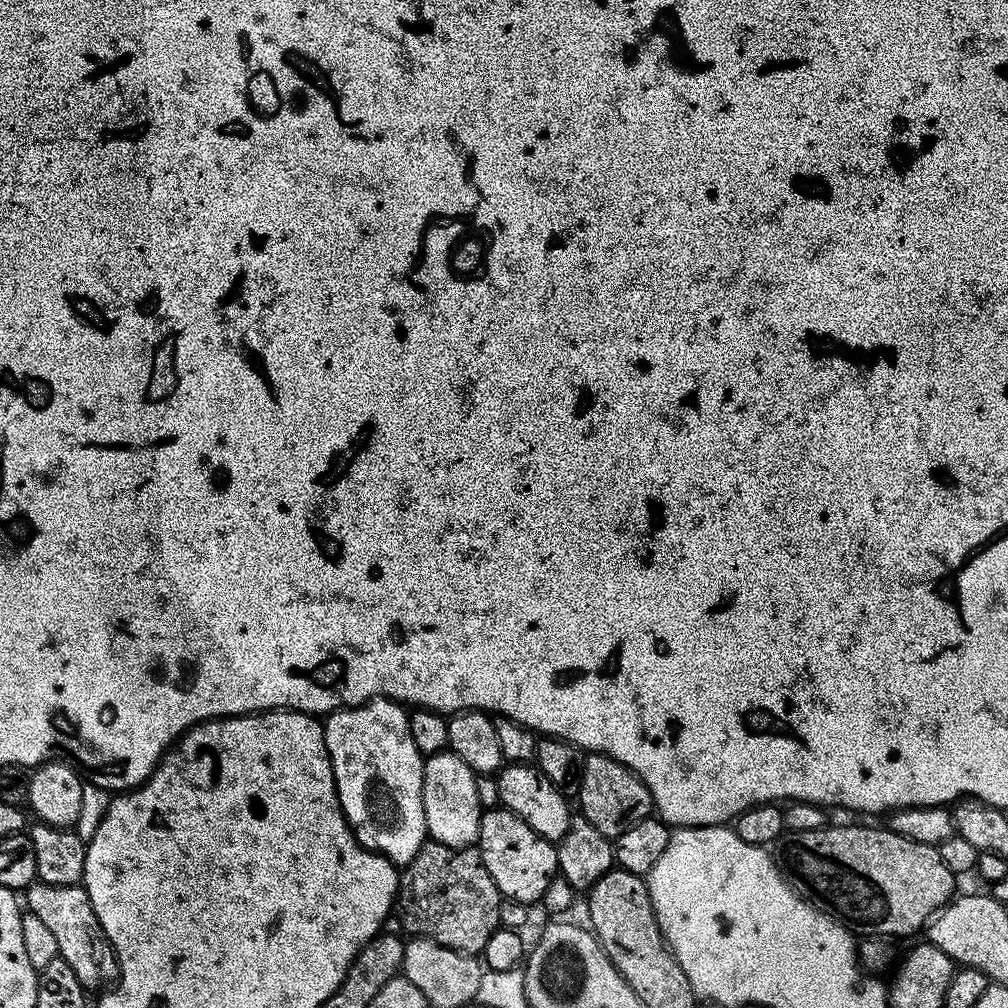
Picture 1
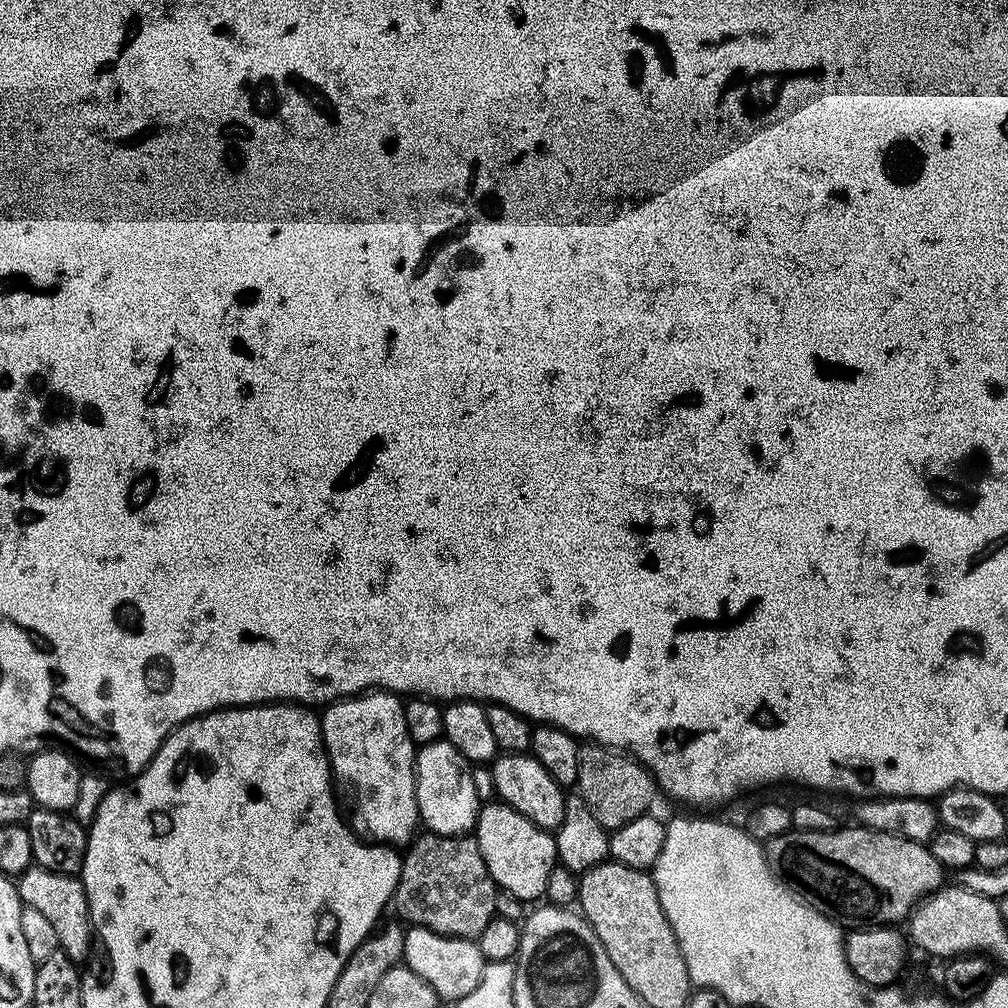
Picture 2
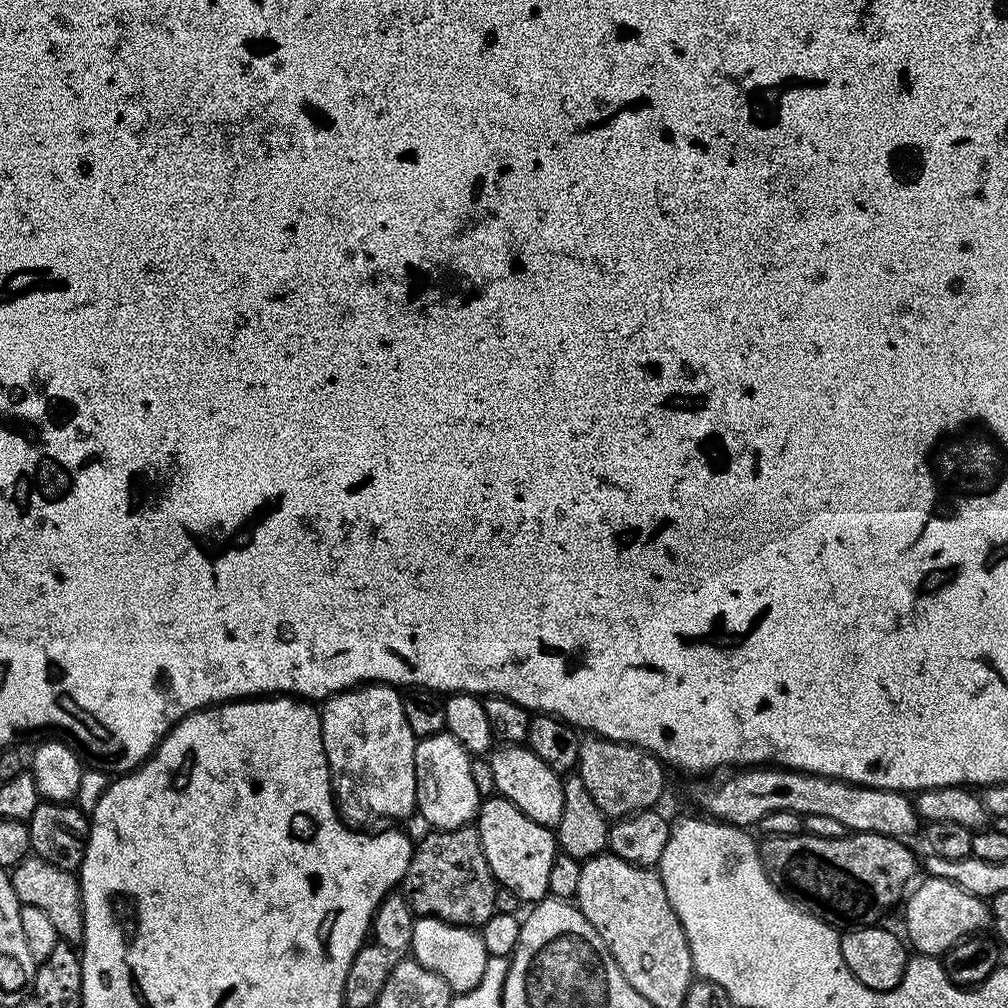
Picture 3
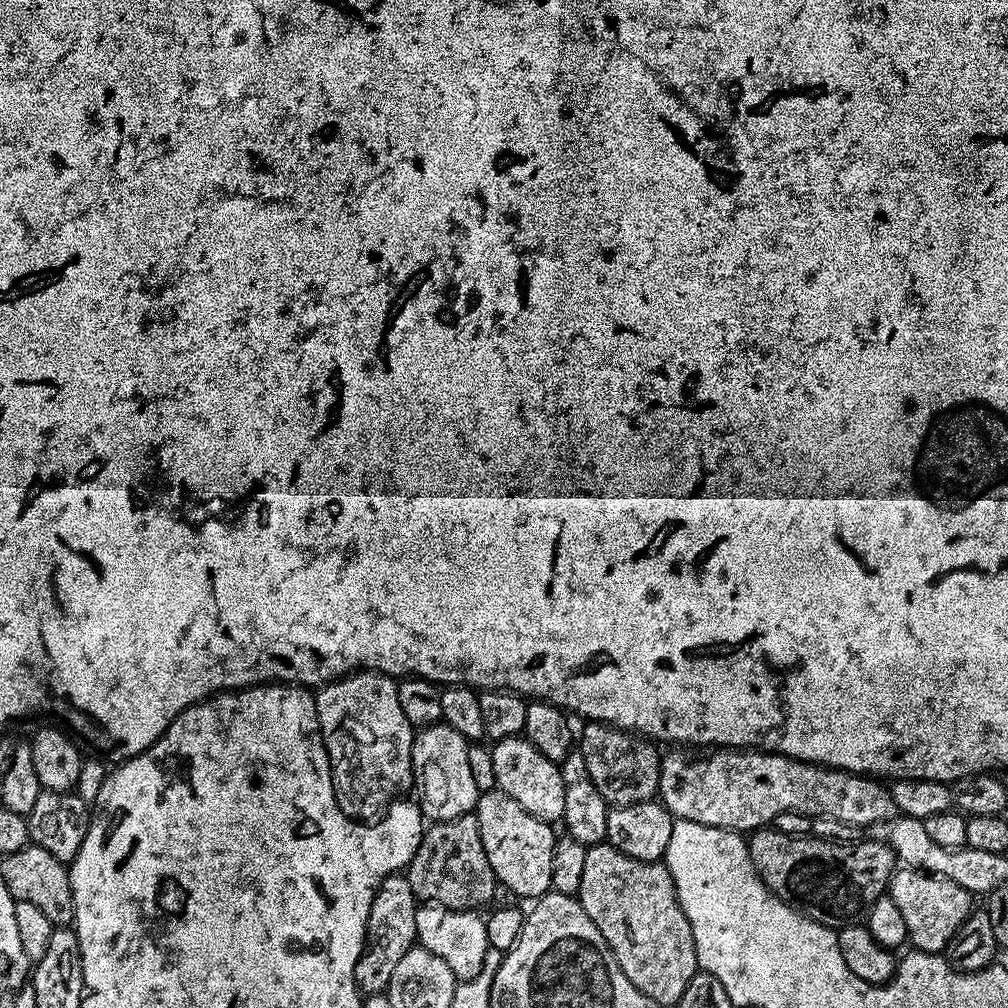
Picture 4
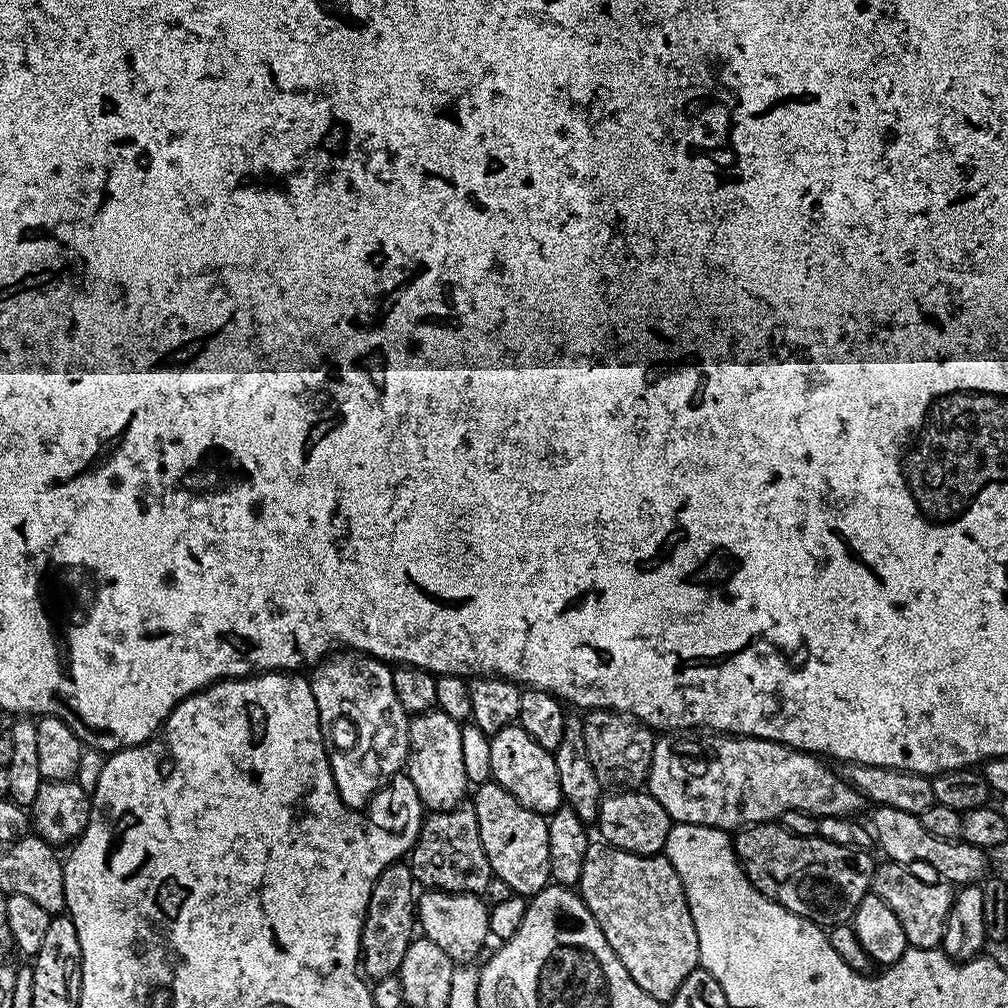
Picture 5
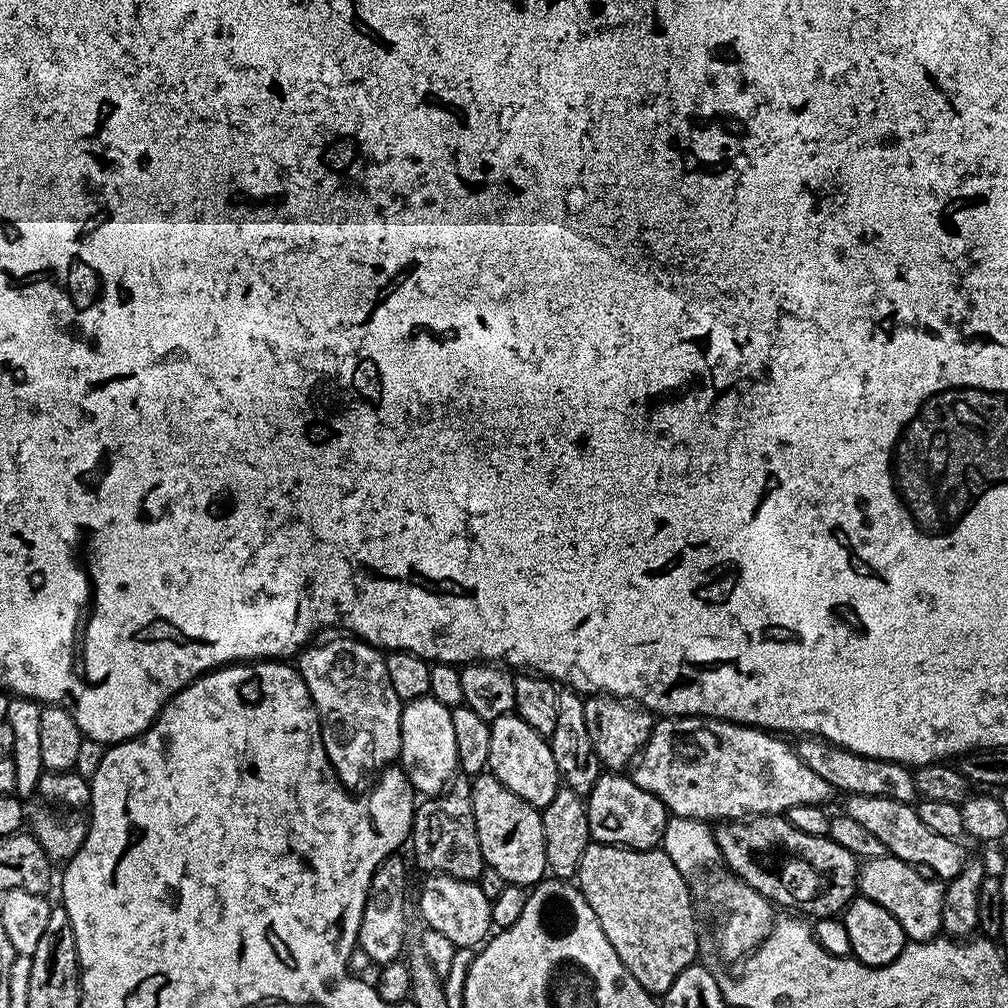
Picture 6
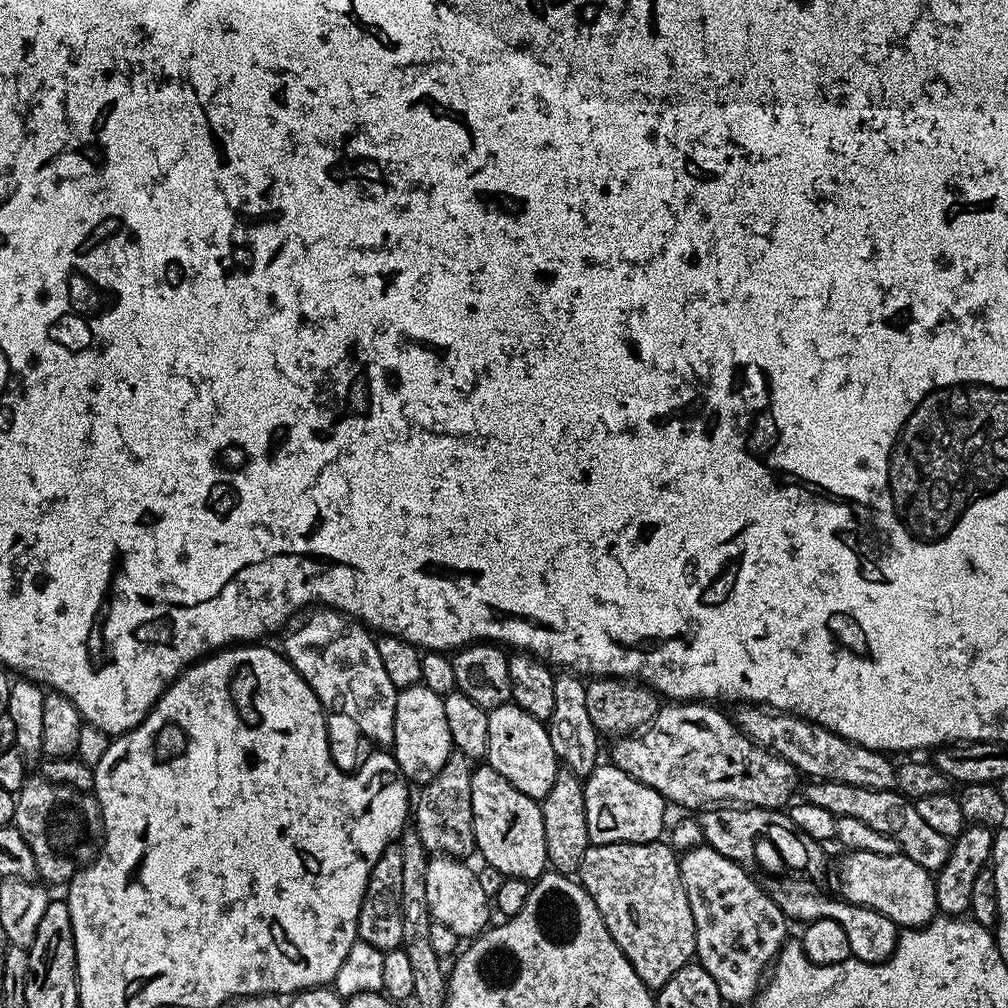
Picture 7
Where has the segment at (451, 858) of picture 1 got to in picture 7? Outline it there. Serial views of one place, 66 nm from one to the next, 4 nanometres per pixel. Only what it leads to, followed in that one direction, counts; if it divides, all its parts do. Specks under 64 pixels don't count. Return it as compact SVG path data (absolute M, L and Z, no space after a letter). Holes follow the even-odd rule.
M452 751L446 764L429 784L419 789L420 797L414 800L414 827L429 854L447 854L453 858L468 858L476 852L476 839L472 825L472 799L470 782L474 771L470 760L462 753Z

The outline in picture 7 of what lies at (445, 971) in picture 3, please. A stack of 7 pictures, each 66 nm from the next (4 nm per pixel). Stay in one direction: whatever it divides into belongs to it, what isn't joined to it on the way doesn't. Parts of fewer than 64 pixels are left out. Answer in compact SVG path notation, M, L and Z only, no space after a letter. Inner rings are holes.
M440 854L429 859L428 869L426 870L426 899L429 902L429 914L435 923L450 926L450 930L454 930L454 934L458 938L464 938L464 936L475 938L485 928L489 927L488 908L490 912L490 897L486 894L486 890L482 890L475 871L471 867L468 869L464 864L467 863L463 859L453 858L447 854Z

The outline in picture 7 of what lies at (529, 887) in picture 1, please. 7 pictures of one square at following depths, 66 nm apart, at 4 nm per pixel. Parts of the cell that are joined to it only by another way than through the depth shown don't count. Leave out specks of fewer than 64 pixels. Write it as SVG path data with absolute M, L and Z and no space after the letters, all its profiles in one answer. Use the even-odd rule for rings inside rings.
M487 766L477 767L472 773L470 782L470 798L472 799L472 825L476 839L476 852L482 857L483 863L494 866L506 878L535 882L544 875L549 867L546 854L546 830L542 830L542 810L539 803L531 800L522 790L510 786L498 770Z

